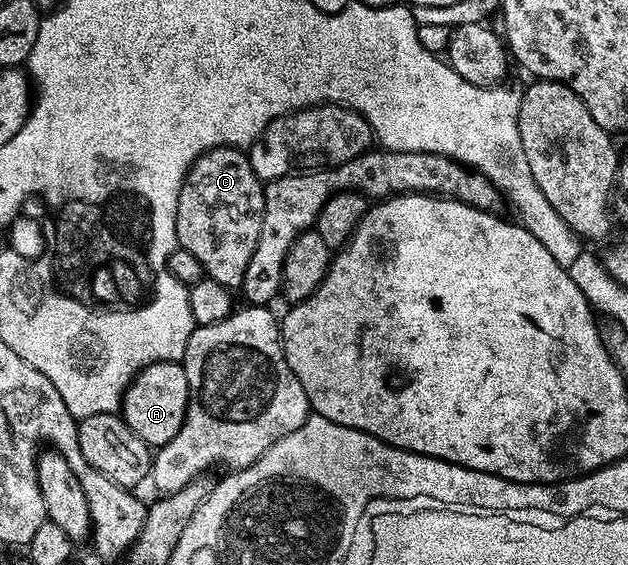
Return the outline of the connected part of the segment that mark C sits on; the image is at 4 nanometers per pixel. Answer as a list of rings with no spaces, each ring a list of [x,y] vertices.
[[[217,146],[213,150],[207,151],[206,154],[200,154],[193,162],[193,167],[185,173],[185,179],[181,184],[181,191],[179,192],[179,198],[177,200],[177,211],[175,212],[175,232],[177,233],[177,245],[180,249],[191,252],[191,256],[195,256],[195,260],[199,260],[201,267],[205,269],[205,277],[215,280],[215,284],[223,284],[226,288],[232,291],[236,291],[243,284],[243,272],[247,272],[247,264],[251,264],[251,256],[255,252],[255,244],[259,244],[259,231],[263,228],[263,212],[265,211],[265,188],[260,178],[255,176],[255,172],[251,168],[249,163],[248,153],[244,149],[235,146]]]

